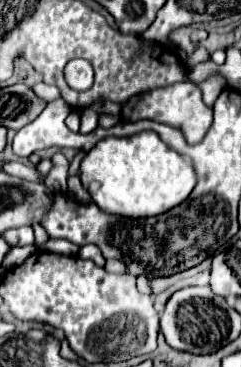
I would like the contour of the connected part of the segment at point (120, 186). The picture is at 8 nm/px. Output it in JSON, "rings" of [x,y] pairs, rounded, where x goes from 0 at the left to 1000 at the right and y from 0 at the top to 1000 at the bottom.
{"rings":[[[643,357],[544,373],[444,373],[336,439],[336,499],[411,569],[502,591],[668,586],[751,559],[809,515],[801,450],[710,406]]]}

